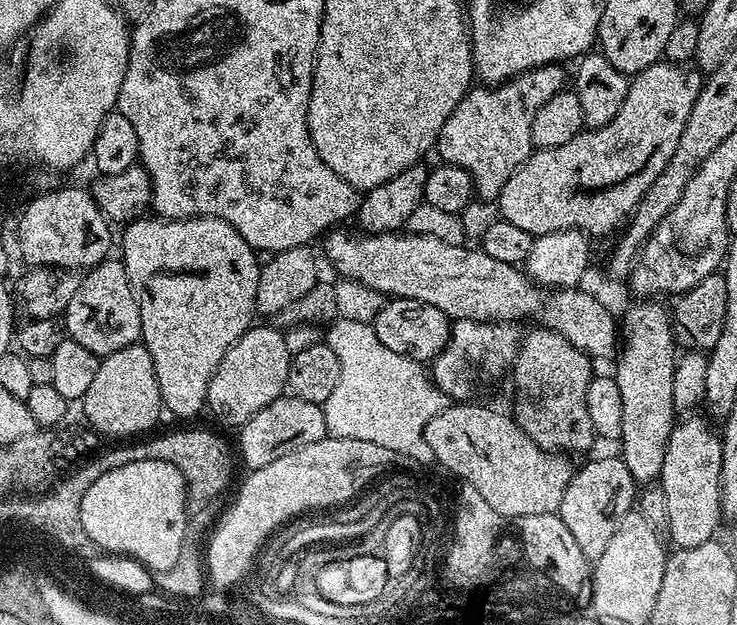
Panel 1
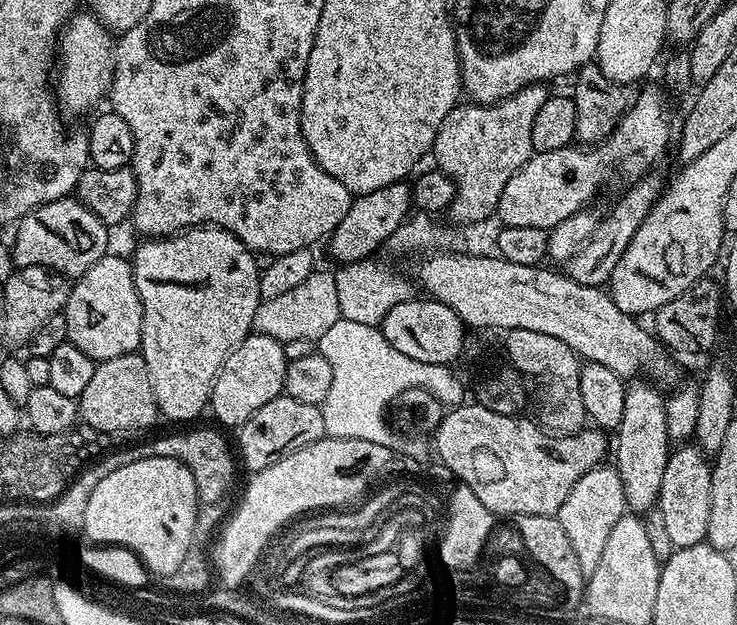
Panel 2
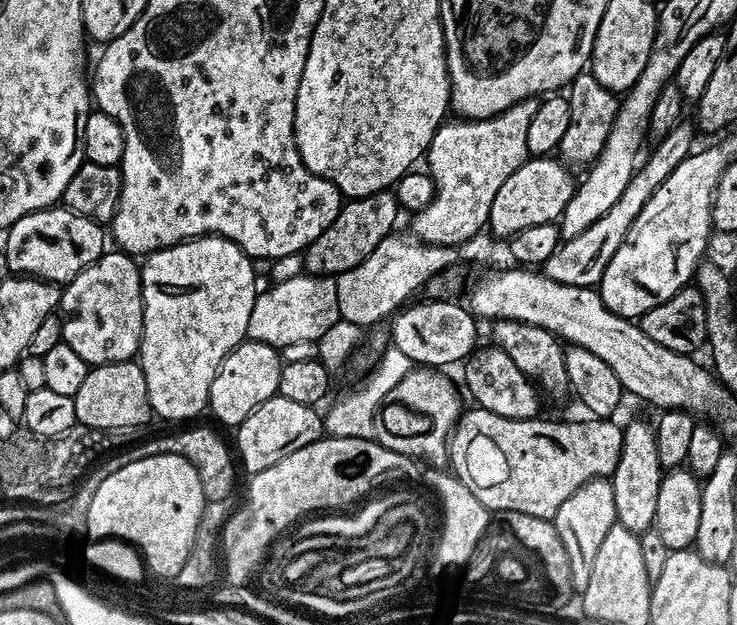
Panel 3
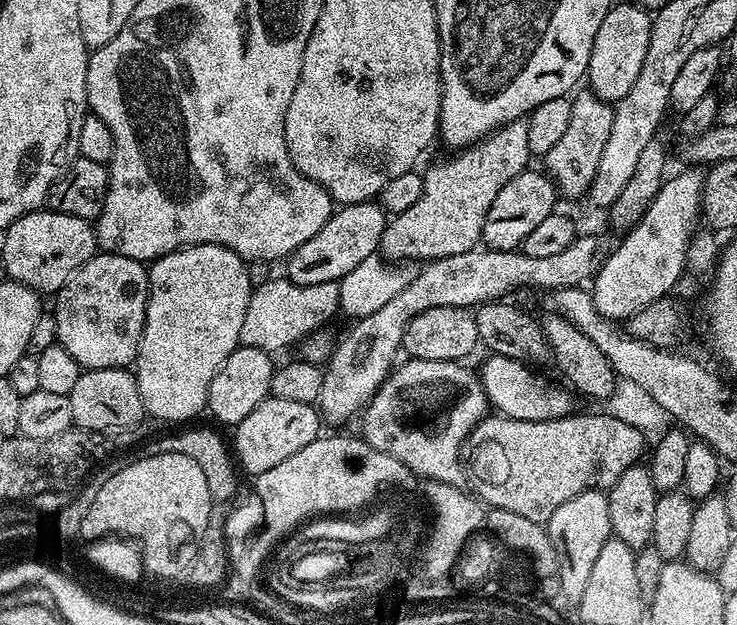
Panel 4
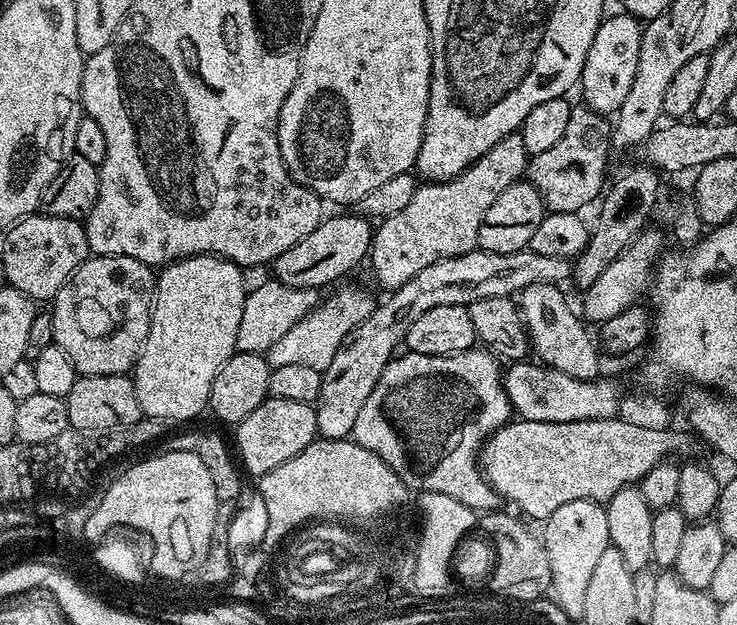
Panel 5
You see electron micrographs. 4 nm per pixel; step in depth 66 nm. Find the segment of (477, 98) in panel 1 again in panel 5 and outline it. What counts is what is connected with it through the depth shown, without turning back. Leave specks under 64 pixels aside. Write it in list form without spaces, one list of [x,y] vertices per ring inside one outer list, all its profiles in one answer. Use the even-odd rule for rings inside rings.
[[[513,134],[502,138],[498,146],[494,146],[481,160],[475,160],[462,174],[458,174],[453,180],[438,180],[424,182],[417,187],[414,198],[398,214],[390,214],[390,218],[379,221],[375,225],[372,234],[372,250],[370,253],[370,265],[376,275],[378,283],[384,290],[401,288],[418,270],[425,266],[431,266],[433,262],[442,262],[442,258],[454,258],[467,252],[477,251],[478,226],[482,226],[482,218],[486,218],[486,210],[510,186],[514,181],[525,175],[529,162],[528,151],[519,134]]]

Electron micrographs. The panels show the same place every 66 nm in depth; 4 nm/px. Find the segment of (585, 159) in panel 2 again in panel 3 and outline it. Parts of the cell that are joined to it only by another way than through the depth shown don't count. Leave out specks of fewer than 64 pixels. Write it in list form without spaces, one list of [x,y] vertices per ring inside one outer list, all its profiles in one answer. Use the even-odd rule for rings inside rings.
[[[556,158],[525,160],[522,166],[518,166],[518,170],[514,170],[514,174],[510,174],[510,178],[506,178],[506,182],[502,182],[498,195],[494,197],[494,206],[490,206],[490,218],[487,223],[491,234],[511,238],[518,234],[518,230],[526,230],[529,226],[542,226],[559,221],[578,185],[575,179],[572,181],[567,170],[569,171]]]

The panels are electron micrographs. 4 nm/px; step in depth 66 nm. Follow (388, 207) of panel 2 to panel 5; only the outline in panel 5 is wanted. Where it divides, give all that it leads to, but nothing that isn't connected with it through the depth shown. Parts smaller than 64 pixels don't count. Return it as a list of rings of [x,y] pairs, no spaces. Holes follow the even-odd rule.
[[[359,214],[353,216],[332,216],[321,219],[319,226],[310,230],[302,242],[294,242],[274,261],[275,279],[286,286],[324,290],[327,284],[343,278],[360,263],[369,259],[372,250],[374,224],[371,219]]]

